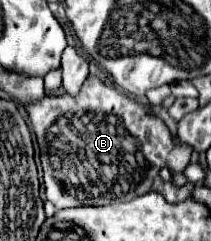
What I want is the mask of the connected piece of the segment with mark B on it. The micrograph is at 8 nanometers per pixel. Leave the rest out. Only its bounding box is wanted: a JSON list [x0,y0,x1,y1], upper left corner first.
[26,75,192,209]

